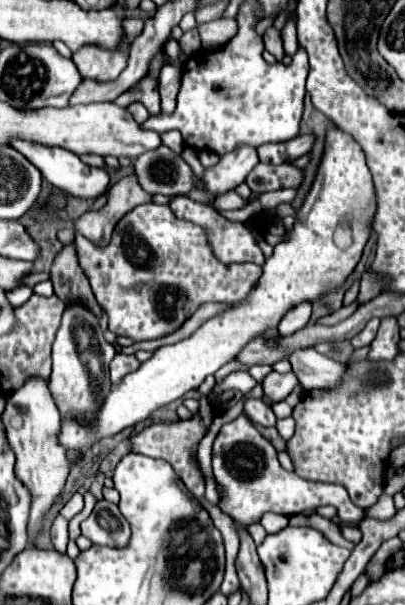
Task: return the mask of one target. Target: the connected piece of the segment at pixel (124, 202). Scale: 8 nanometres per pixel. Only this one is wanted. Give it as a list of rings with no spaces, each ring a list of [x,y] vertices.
[[[136,175],[124,177],[118,183],[114,183],[108,191],[108,201],[98,211],[88,211],[76,219],[76,233],[84,235],[94,245],[102,247],[110,243],[114,225],[136,205],[148,203],[150,193],[146,193]]]

